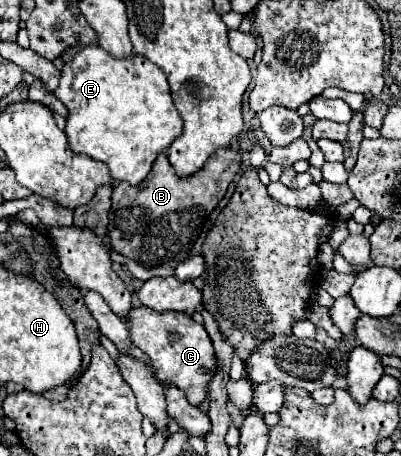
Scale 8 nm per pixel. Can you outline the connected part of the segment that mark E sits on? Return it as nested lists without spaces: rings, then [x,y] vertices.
[[[100,45],[64,51],[60,59],[64,67],[54,95],[68,109],[64,133],[70,149],[106,163],[112,179],[138,185],[156,155],[182,133],[182,117],[172,103],[164,71],[136,53],[116,59]]]

